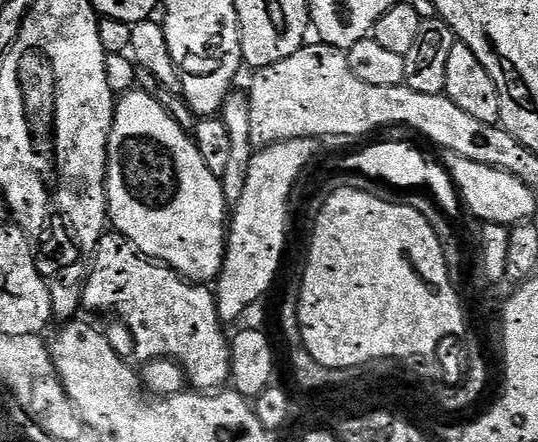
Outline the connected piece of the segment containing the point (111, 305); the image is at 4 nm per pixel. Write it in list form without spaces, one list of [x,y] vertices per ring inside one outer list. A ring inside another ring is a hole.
[[[106,234],[102,236],[101,241],[97,243],[97,251],[92,253],[91,261],[93,260],[93,269],[87,272],[87,279],[85,282],[85,289],[83,290],[83,298],[81,303],[84,311],[89,312],[114,312],[119,319],[125,323],[127,331],[133,335],[133,352],[138,356],[138,361],[148,362],[150,360],[174,360],[182,370],[185,371],[186,381],[194,389],[197,390],[217,390],[222,386],[230,383],[229,378],[229,341],[230,337],[225,336],[223,327],[223,321],[219,310],[217,309],[217,297],[212,287],[198,284],[196,282],[190,282],[181,276],[178,272],[173,271],[172,268],[160,263],[154,262],[147,256],[142,256],[141,251],[129,239],[125,236],[118,236],[116,234]]]

